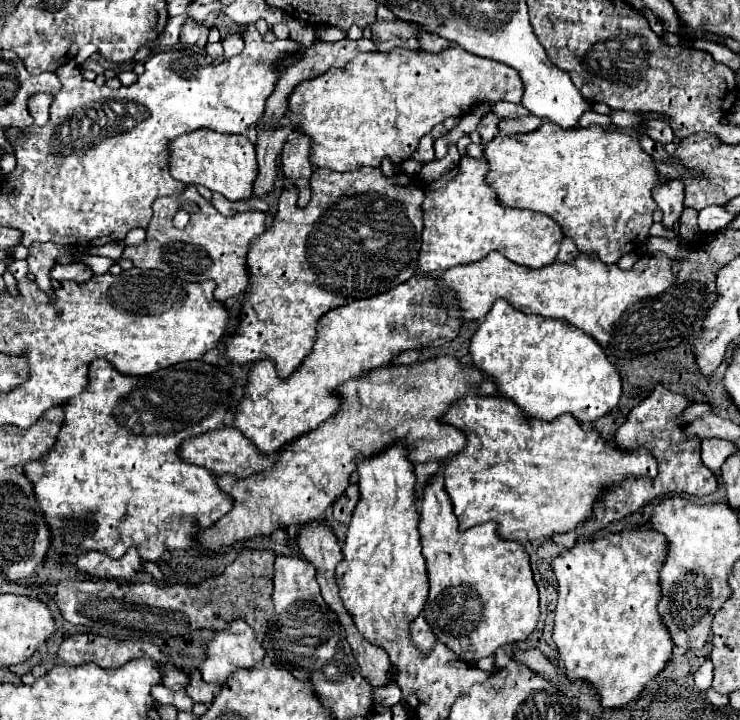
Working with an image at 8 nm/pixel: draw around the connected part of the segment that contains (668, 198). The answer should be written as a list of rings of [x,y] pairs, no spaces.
[[[670,181],[670,185],[658,185],[652,189],[652,197],[664,213],[664,227],[672,229],[684,209],[684,185],[680,181]]]

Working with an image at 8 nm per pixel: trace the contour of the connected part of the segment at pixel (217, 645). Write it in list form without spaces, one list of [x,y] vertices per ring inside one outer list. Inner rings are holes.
[[[230,621],[230,625],[222,631],[216,631],[206,641],[206,659],[200,663],[200,673],[206,683],[218,683],[224,685],[226,679],[238,671],[238,669],[252,669],[264,659],[264,649],[256,639],[254,629],[246,621]]]

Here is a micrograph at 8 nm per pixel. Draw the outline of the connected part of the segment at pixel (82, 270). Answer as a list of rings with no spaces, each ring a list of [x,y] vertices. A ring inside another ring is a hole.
[[[68,263],[68,265],[54,265],[52,271],[50,271],[50,277],[52,279],[72,279],[76,283],[86,283],[92,279],[92,269],[84,263]]]

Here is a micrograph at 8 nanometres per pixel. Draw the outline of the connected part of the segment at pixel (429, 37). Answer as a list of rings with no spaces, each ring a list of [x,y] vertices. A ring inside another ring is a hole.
[[[424,29],[420,31],[420,43],[422,43],[422,49],[424,49],[424,51],[434,51],[434,53],[452,47],[452,43],[450,43],[448,39],[442,39],[442,37],[438,37],[438,35],[432,35],[432,33],[424,31]]]

